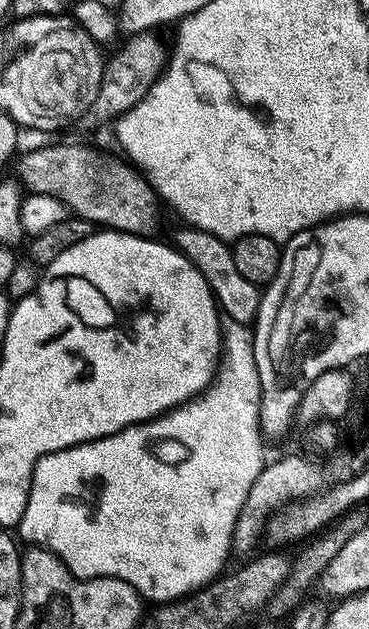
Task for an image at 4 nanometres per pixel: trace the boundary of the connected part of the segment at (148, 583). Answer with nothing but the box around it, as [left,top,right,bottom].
[17,324,265,603]

